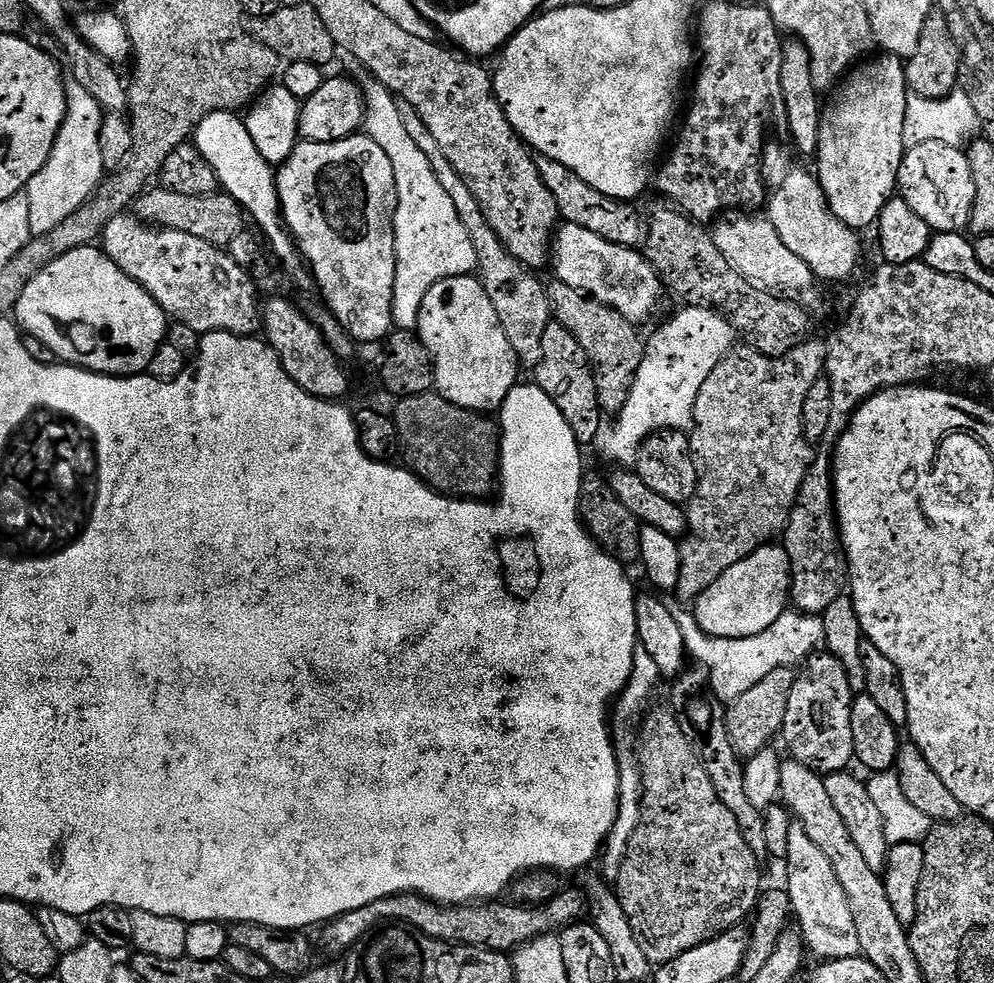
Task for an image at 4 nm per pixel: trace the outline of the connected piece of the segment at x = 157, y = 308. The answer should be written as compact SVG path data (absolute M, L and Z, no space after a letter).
M96 246L70 250L70 254L62 254L62 258L50 262L22 290L14 319L29 337L32 335L40 343L37 345L61 356L65 364L101 376L121 378L147 373L152 359L165 347L170 327L170 317L159 302Z

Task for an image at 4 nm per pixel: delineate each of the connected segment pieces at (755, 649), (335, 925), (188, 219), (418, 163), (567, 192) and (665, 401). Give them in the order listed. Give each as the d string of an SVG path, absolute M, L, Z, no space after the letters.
M793 608L785 609L769 630L745 640L719 640L717 636L706 634L698 626L691 611L677 611L676 621L678 626L682 626L687 651L691 655L693 652L697 656L696 660L708 668L710 689L722 702L738 699L746 694L746 690L750 690L750 686L758 686L758 682L762 682L766 674L773 673L778 668L795 667L803 663L815 653L815 647L819 647L824 638L824 622L820 616L806 615Z
M578 887L568 888L565 892L554 895L546 906L525 907L511 902L473 902L459 906L435 904L425 896L415 896L412 892L399 892L390 898L378 898L370 906L350 910L335 920L325 923L319 929L320 944L329 952L329 957L336 958L355 948L363 936L369 935L381 926L407 926L424 935L443 940L446 944L469 944L472 948L488 948L492 952L511 953L522 944L529 944L540 936L547 936L557 930L563 930L577 923L586 908L586 896Z
M156 186L145 191L134 205L134 215L145 224L178 230L182 234L194 234L194 238L202 238L206 242L221 246L234 242L234 238L238 238L238 234L246 228L244 224L246 213L233 196L227 194L191 196L178 194L163 186Z
M370 74L359 77L364 92L365 116L363 131L390 158L397 188L397 210L393 220L395 230L395 290L392 303L393 325L401 331L415 331L422 301L430 286L454 276L471 276L477 271L474 242L466 234L454 202L438 182L426 158L407 132L402 121L402 106L395 94Z
M539 155L536 165L546 188L558 202L561 217L567 223L590 230L591 233L598 234L610 244L637 247L643 241L644 224L641 216L639 218L635 210L635 205L629 201L610 199L598 193L598 190L594 190L588 183L583 182L576 172L554 159Z
M688 306L685 312L677 314L673 320L668 320L652 337L647 337L644 346L642 366L638 366L638 374L632 383L630 394L626 402L615 413L612 429L596 437L595 447L600 447L600 452L608 460L617 460L620 466L635 465L640 456L641 441L654 432L688 432L692 427L692 411L698 402L698 390L702 390L702 382L710 378L714 366L729 352L732 351L738 340L738 333L732 323L724 319L715 308L697 308Z

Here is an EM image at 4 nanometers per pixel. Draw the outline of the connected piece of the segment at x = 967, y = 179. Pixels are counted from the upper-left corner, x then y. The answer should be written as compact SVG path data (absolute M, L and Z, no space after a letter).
M922 142L918 146L908 148L904 153L900 169L898 170L898 178L896 179L899 199L906 202L906 206L910 206L910 210L914 210L914 214L918 214L918 218L922 218L922 222L926 222L926 226L930 226L933 233L937 232L964 232L969 227L972 219L972 207L976 201L976 183L974 182L974 174L972 173L972 164L968 161L967 151L955 148L954 146L946 146L942 142Z

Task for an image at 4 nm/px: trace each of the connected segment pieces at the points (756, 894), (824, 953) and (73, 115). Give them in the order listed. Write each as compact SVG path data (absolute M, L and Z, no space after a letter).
M656 713L655 716L649 715L642 726L641 735L641 770L642 770L642 806L640 824L634 830L633 836L629 840L628 852L625 854L622 862L621 874L614 884L614 891L621 901L633 904L640 911L640 924L638 920L638 932L642 937L644 953L646 958L653 966L669 964L674 958L686 954L686 950L694 950L694 946L702 946L707 940L712 940L721 932L727 932L728 929L737 927L740 920L753 915L756 902L762 895L760 888L760 864L756 861L756 852L748 845L747 838L740 833L740 824L736 821L737 813L727 808L726 804L720 800L710 776L705 770L700 755L691 741L684 736L680 726L677 723L673 713Z
M798 822L793 823L790 830L790 846L786 857L788 864L788 884L786 891L795 923L804 935L804 947L809 953L821 956L821 961L841 960L861 955L858 942L858 930L854 930L854 914L850 914L850 902L842 890L842 882L838 882L838 874L834 874L834 866L830 866L830 858L810 842L806 830Z
M74 79L65 81L67 114L61 119L52 144L50 158L28 183L25 193L31 207L30 222L33 233L44 235L58 225L96 192L106 173L102 162L101 128L105 111L96 98Z

